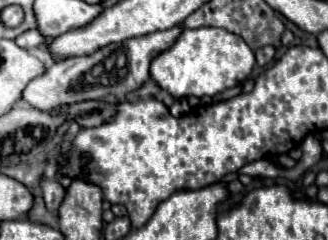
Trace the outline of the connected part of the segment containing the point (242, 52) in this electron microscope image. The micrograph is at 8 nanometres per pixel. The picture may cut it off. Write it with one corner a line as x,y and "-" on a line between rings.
199,27
185,29
177,39
175,47
161,53
151,63
151,77
157,85
169,91
173,97
203,97
217,95
223,89
237,87
243,83
255,67
255,53
251,47
235,33
229,33
219,27

